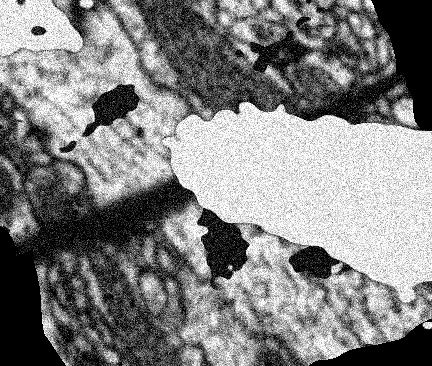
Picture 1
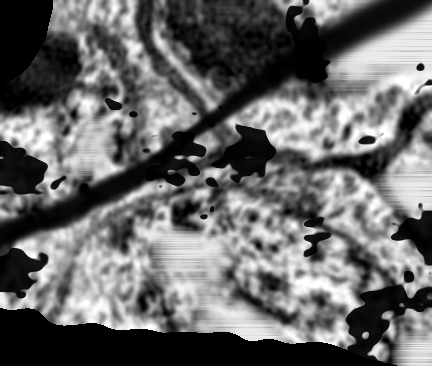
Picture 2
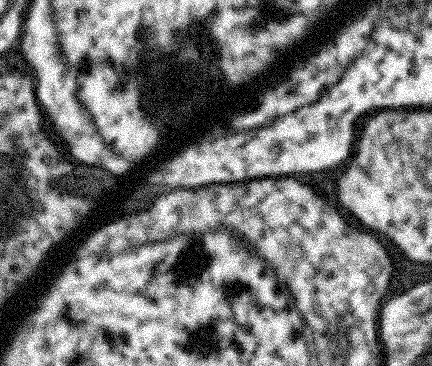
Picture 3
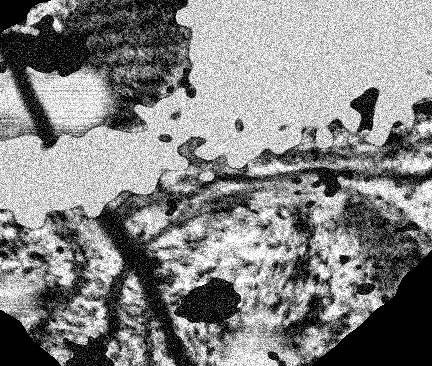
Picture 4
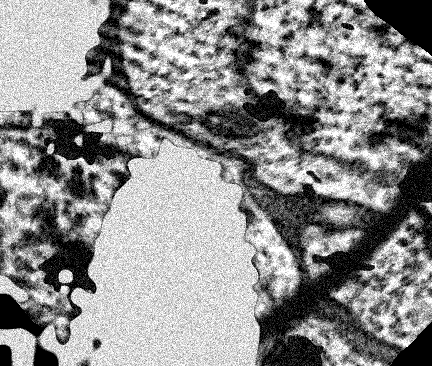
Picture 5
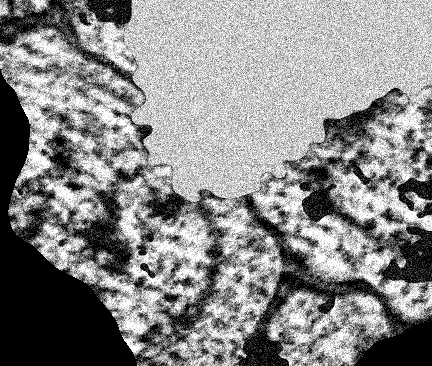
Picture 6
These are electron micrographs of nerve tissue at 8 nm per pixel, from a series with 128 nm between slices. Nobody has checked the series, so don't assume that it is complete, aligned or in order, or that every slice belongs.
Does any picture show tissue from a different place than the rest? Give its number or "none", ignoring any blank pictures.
1

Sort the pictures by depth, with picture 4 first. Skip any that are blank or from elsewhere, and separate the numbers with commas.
4, 2, 6, 3, 5

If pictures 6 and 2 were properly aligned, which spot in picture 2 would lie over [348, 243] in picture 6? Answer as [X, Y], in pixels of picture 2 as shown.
[386, 104]

